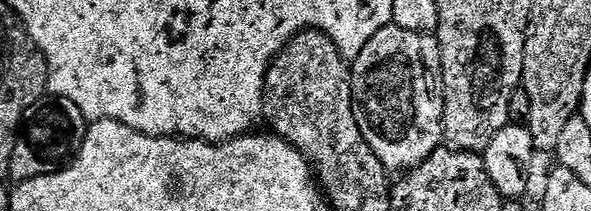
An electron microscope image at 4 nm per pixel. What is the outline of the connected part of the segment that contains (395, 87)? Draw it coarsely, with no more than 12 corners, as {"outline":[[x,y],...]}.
{"outline":[[378,30],[352,109],[389,173],[444,140],[435,35]]}

